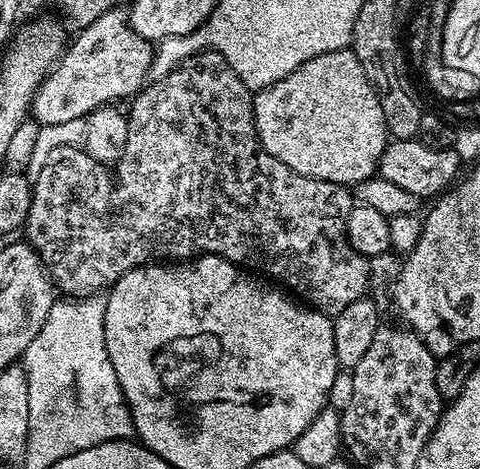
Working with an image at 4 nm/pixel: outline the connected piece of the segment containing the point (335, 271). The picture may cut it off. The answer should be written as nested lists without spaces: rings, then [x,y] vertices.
[[[210,51],[195,53],[188,61],[182,61],[177,68],[169,71],[169,75],[152,80],[135,95],[130,105],[131,111],[129,110],[127,117],[128,139],[122,155],[113,165],[115,177],[106,164],[94,161],[86,149],[78,144],[57,147],[41,167],[40,173],[33,177],[25,240],[40,255],[49,259],[49,276],[60,294],[71,299],[94,297],[110,289],[117,279],[121,279],[121,275],[125,275],[125,271],[136,269],[138,265],[167,263],[172,259],[194,259],[206,255],[224,257],[226,261],[231,261],[237,266],[245,264],[251,269],[254,269],[253,267],[264,269],[268,273],[266,276],[272,282],[278,283],[284,290],[302,299],[310,308],[317,309],[320,313],[334,315],[345,311],[349,303],[357,303],[357,299],[368,296],[371,269],[379,277],[396,272],[397,265],[387,261],[386,256],[370,258],[353,251],[347,238],[347,220],[353,204],[353,193],[348,186],[301,175],[285,167],[281,159],[273,159],[273,155],[269,155],[269,151],[263,149],[263,144],[259,141],[259,132],[255,130],[255,103],[252,90],[248,89],[247,84],[237,75],[237,71],[229,67],[229,63],[220,53]]]

